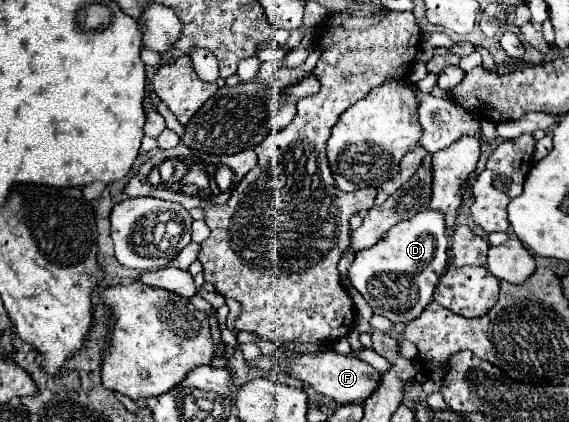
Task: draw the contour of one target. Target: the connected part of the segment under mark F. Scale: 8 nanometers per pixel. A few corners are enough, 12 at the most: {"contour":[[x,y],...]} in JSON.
{"contour":[[273,344],[269,380],[293,376],[339,404],[363,404],[379,372],[335,350]]}

